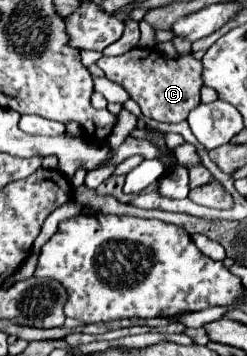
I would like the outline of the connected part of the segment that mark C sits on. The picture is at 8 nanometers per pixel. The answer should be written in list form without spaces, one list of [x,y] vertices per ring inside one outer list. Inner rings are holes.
[[[134,47],[132,51],[118,57],[100,57],[96,65],[104,71],[104,75],[122,85],[130,99],[134,99],[142,115],[162,123],[180,123],[188,117],[188,113],[198,105],[198,89],[202,87],[202,63],[192,55],[180,59],[164,59],[158,47]]]

